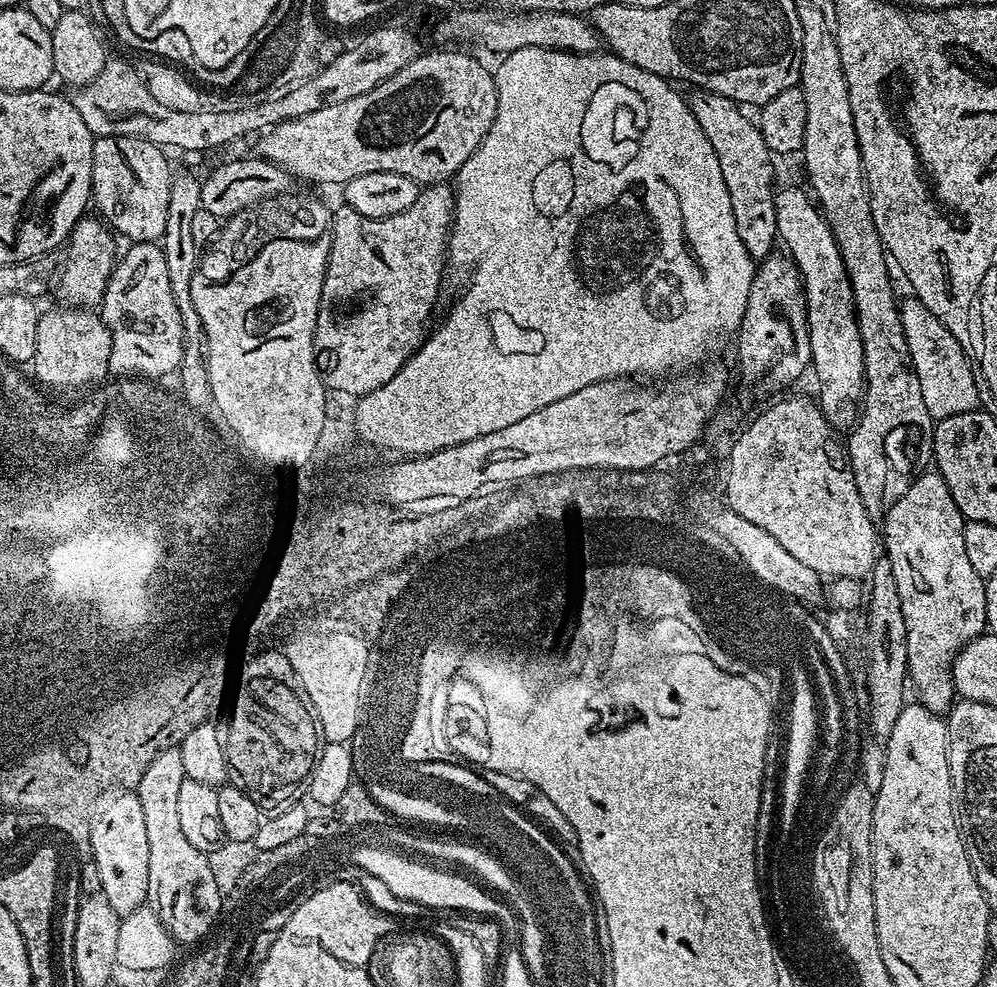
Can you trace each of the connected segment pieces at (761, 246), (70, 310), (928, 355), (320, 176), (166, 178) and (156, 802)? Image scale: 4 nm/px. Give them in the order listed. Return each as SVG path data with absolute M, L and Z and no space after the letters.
M696 88L687 93L688 109L694 114L698 126L702 126L702 134L706 134L706 142L714 146L714 154L718 154L718 166L722 166L722 182L726 182L726 190L730 190L730 210L734 210L734 226L738 230L738 238L742 238L742 246L746 246L748 256L754 262L765 260L773 255L772 248L778 244L775 224L775 196L772 179L776 172L772 169L774 154L766 146L759 127L747 116L745 109L736 101L726 98L717 92L707 92L704 88Z
M75 306L59 307L53 312L45 311L38 322L38 339L34 342L34 358L30 365L30 371L37 377L32 376L45 389L86 388L85 390L88 390L107 381L110 376L108 363L112 349L111 330L104 325L95 311Z
M913 296L906 298L899 305L903 333L906 334L911 362L918 375L922 398L925 399L926 408L930 410L932 418L937 421L953 414L975 411L981 405L979 383L973 367L972 370L970 368L965 345L954 338L954 334L926 309L922 301Z
M425 51L398 70L398 74L374 86L374 90L358 94L358 98L334 102L334 106L322 106L322 110L314 110L314 114L274 125L263 133L259 155L284 169L291 177L298 176L312 184L343 186L354 178L362 178L362 174L375 172L402 174L417 186L451 181L466 158L478 150L498 110L493 69L467 56L464 53L467 51L456 51L460 52Z
M98 136L92 141L91 203L113 233L124 235L125 241L150 244L164 235L174 175L164 152L161 145L133 136Z
M179 747L163 748L149 764L141 778L138 797L145 814L146 837L149 843L149 868L180 870L180 868L202 868L207 862L207 852L194 850L194 845L182 834L178 818L178 786L185 779L182 754Z

